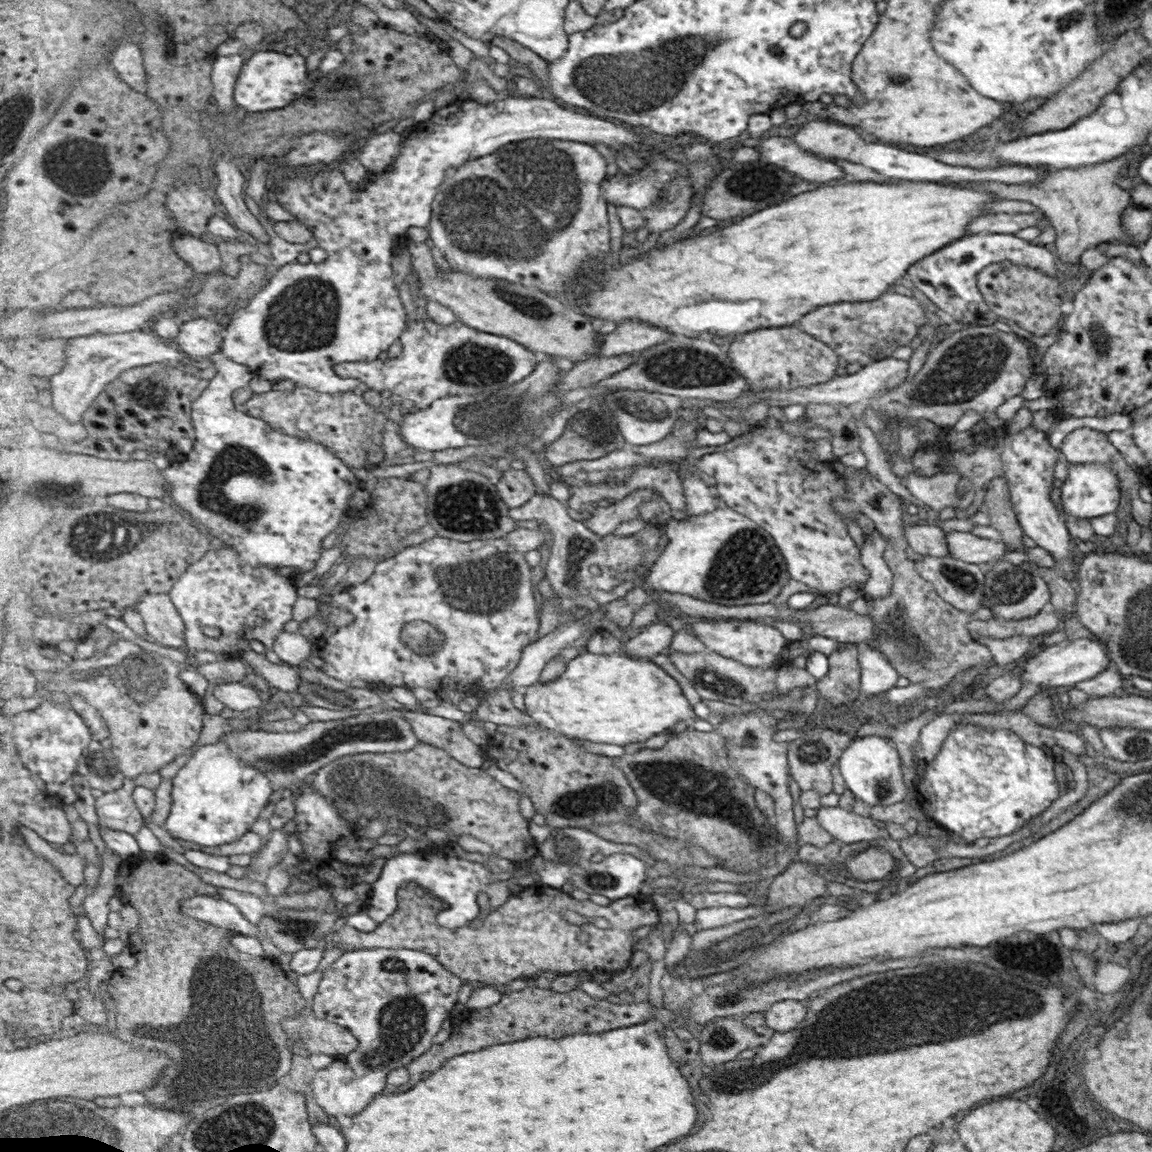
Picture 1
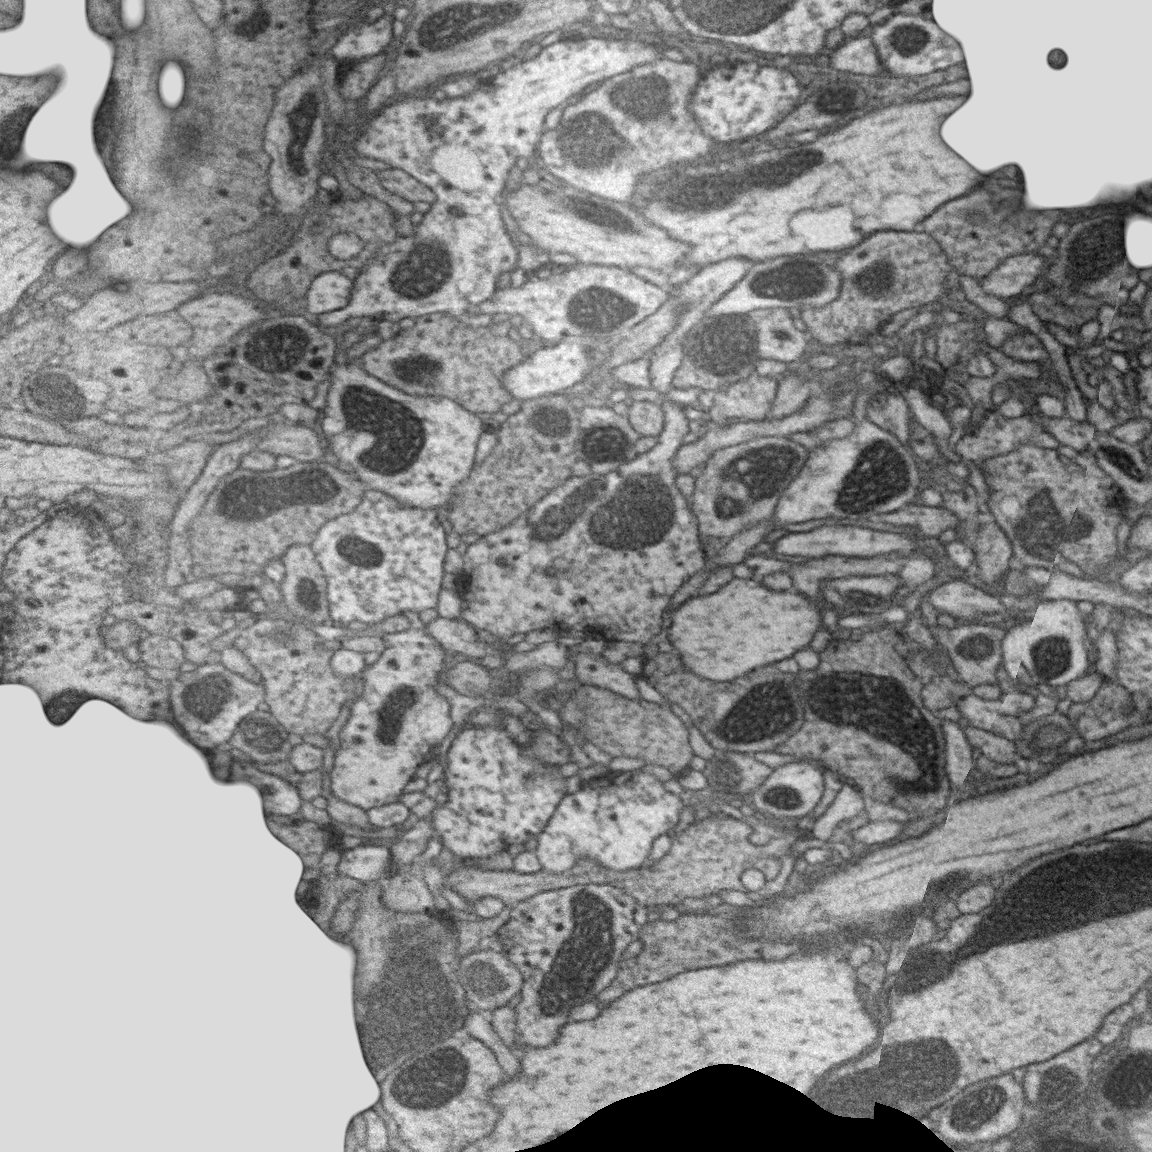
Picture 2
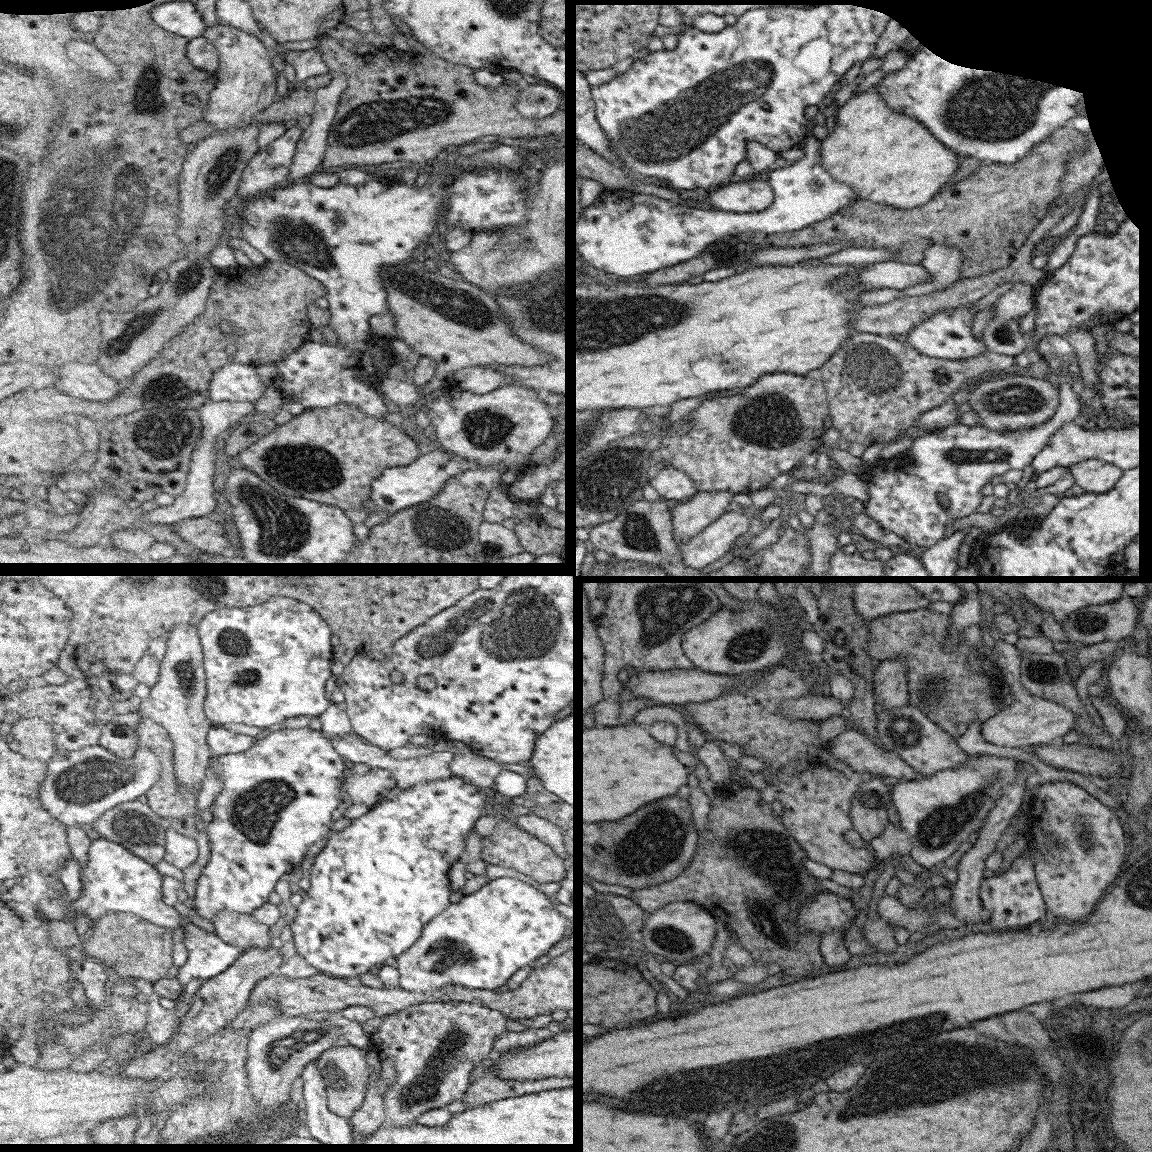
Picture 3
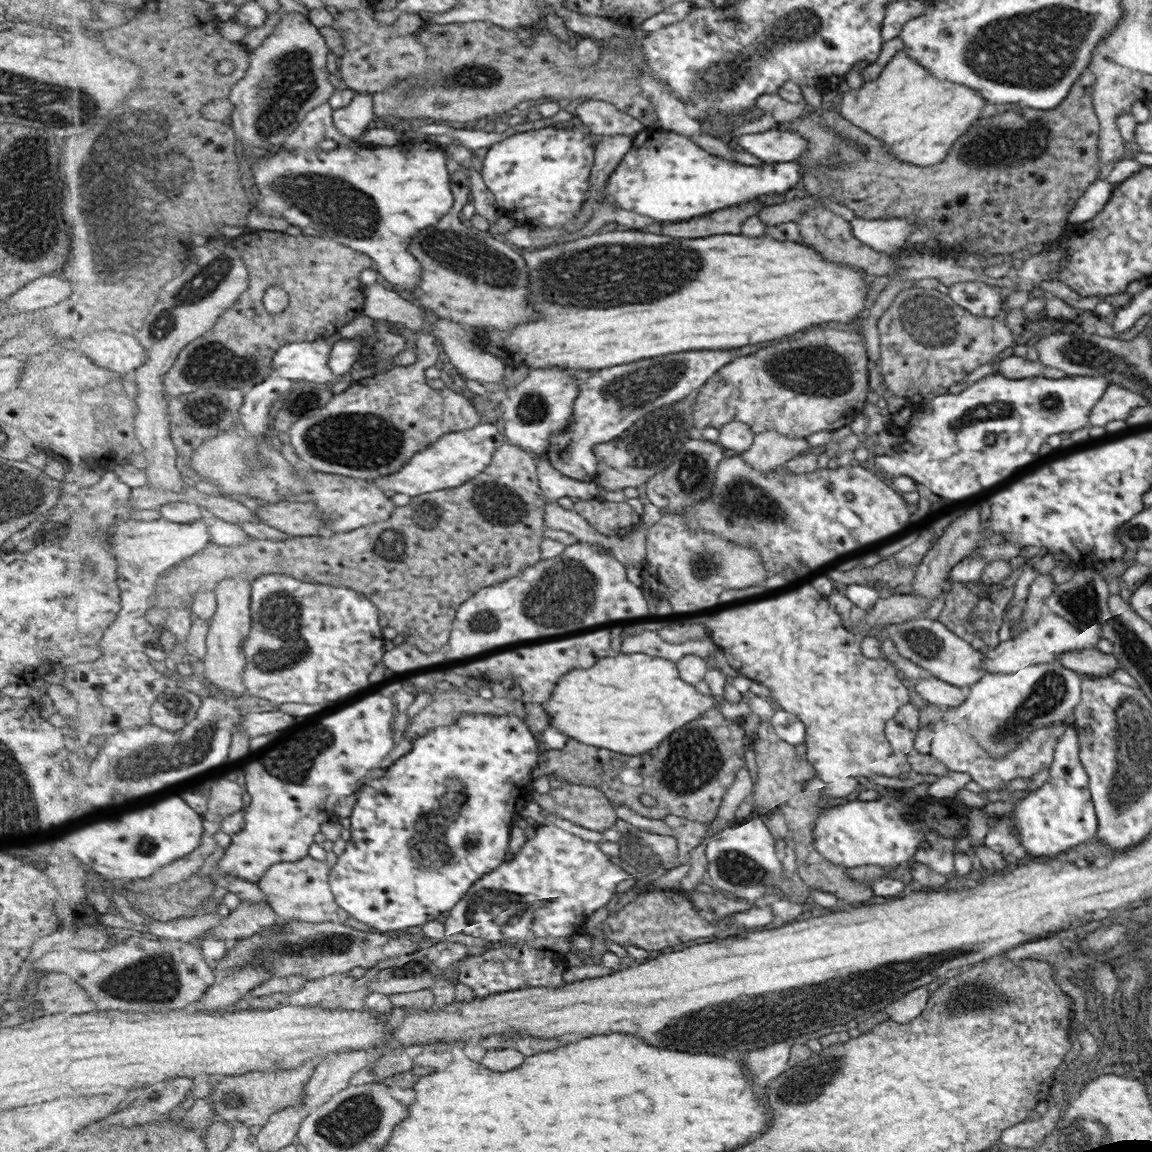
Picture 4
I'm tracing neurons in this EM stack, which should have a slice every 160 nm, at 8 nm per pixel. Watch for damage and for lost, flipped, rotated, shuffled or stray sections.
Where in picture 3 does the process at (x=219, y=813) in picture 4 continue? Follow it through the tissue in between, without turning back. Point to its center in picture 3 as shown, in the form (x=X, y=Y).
(x=181, y=850)

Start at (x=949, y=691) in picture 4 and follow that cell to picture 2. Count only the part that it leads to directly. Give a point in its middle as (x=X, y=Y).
(x=960, y=598)

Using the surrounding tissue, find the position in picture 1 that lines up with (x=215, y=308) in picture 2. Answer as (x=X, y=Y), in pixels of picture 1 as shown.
(x=98, y=342)

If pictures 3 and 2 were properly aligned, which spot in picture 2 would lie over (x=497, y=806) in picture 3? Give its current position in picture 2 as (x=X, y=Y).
(x=628, y=692)

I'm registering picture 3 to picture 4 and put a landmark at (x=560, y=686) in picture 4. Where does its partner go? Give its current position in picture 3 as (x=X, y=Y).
(x=523, y=742)

